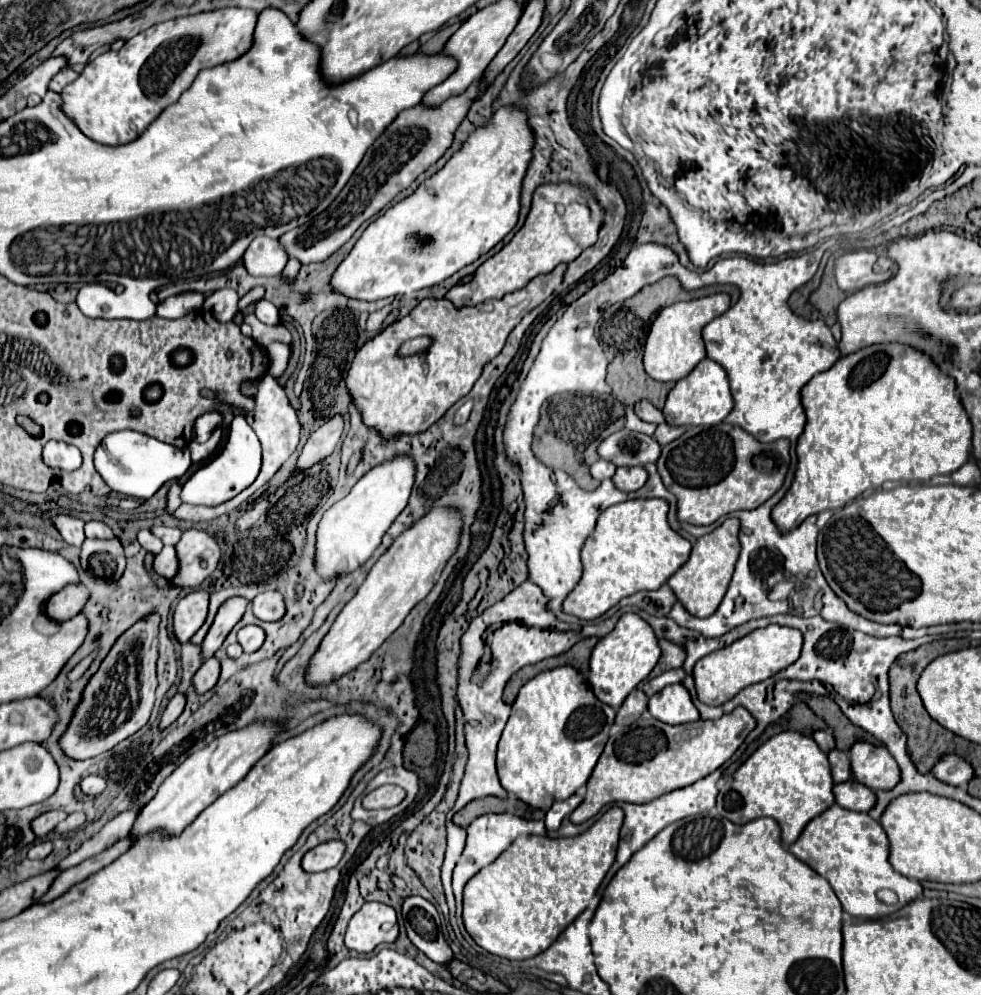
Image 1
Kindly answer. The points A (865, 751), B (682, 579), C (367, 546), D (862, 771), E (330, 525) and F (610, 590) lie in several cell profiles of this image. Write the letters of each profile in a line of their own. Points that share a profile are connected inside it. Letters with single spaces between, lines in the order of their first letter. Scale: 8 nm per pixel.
A D
B
C E
F

